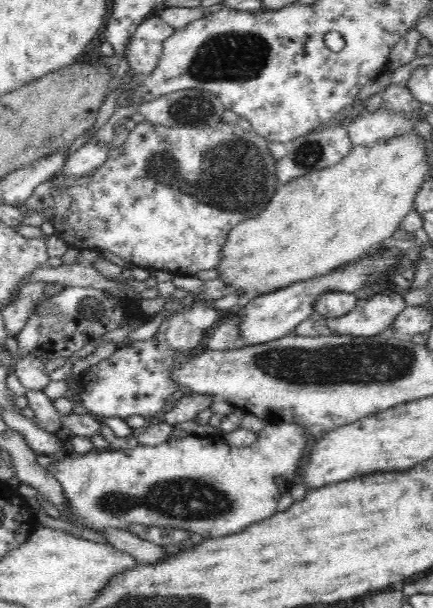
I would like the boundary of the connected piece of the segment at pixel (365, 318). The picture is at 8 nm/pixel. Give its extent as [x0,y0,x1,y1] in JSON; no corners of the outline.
[325,290,406,336]

